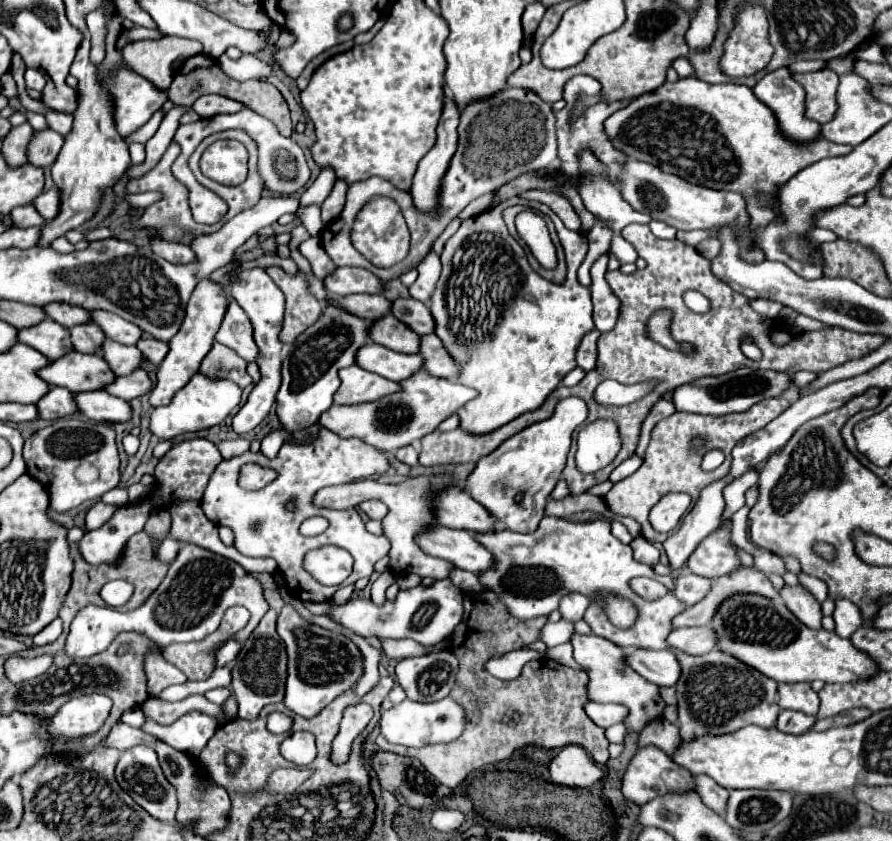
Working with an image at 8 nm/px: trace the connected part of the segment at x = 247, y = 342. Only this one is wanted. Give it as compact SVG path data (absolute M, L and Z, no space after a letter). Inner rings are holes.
M230 300L224 322L216 334L216 340L220 344L232 348L246 362L254 362L258 348L256 348L254 338L252 338L252 324L250 324L248 316L236 306L234 300Z

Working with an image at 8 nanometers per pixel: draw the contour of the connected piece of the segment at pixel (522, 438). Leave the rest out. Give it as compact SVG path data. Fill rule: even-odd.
M566 398L560 400L554 414L548 420L534 424L532 428L524 428L510 440L502 442L492 454L482 458L470 476L464 482L464 490L470 496L492 512L500 528L508 528L514 532L534 532L544 518L546 502L554 486L558 484L562 470L566 466L566 456L572 444L572 434L578 426L582 426L588 418L588 408L584 400ZM506 494L506 496L504 496ZM522 494L522 500L516 496Z

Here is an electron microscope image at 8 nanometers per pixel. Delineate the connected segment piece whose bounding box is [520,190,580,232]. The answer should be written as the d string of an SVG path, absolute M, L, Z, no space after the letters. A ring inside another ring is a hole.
M530 190L530 192L524 192L524 194L520 194L520 196L522 196L522 198L528 198L528 200L538 200L538 202L542 202L542 204L550 206L570 230L574 230L574 232L580 230L580 220L578 220L578 216L576 216L574 208L570 206L570 202L568 202L564 196L558 196L558 194L554 194L554 192L542 192L542 190Z

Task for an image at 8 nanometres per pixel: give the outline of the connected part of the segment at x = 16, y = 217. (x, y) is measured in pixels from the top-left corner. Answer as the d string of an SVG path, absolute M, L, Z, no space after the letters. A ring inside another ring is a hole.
M34 204L16 206L10 212L10 216L12 216L12 222L16 228L30 228L30 226L42 226L44 224L44 218L38 214Z

